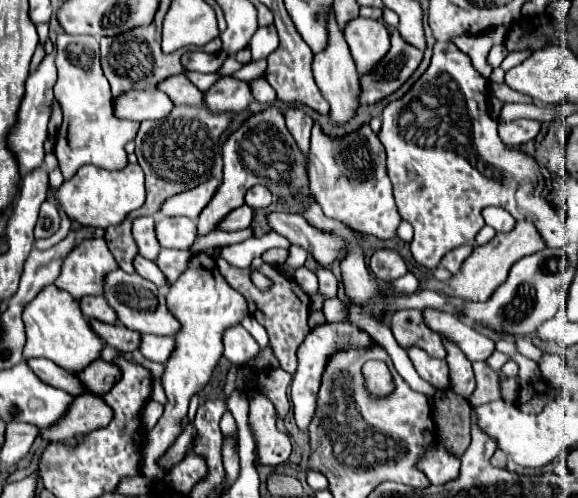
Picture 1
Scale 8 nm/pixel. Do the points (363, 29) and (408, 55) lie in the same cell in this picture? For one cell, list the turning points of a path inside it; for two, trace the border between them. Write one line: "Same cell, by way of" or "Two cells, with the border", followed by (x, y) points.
Two cells, with the border (361, 77), (372, 75), (375, 67), (377, 67), (377, 63), (380, 63), (381, 59), (390, 51), (391, 34)

